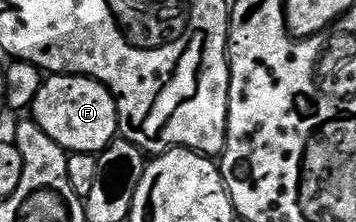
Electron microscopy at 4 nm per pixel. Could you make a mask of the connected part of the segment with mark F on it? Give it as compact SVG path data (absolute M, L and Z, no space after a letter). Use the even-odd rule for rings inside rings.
M48 75L30 108L30 115L58 146L73 155L95 155L118 138L116 96L96 79L84 75Z

